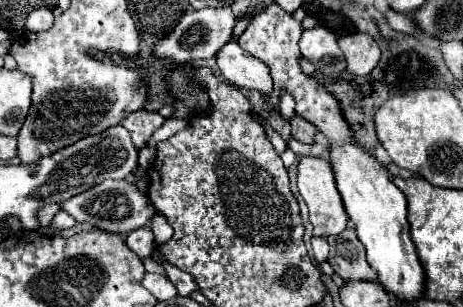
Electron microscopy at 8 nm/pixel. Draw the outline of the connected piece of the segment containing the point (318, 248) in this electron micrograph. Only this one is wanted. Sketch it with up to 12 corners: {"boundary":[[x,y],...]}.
{"boundary":[[313,237],[313,257],[317,263],[327,261],[325,237]]}

